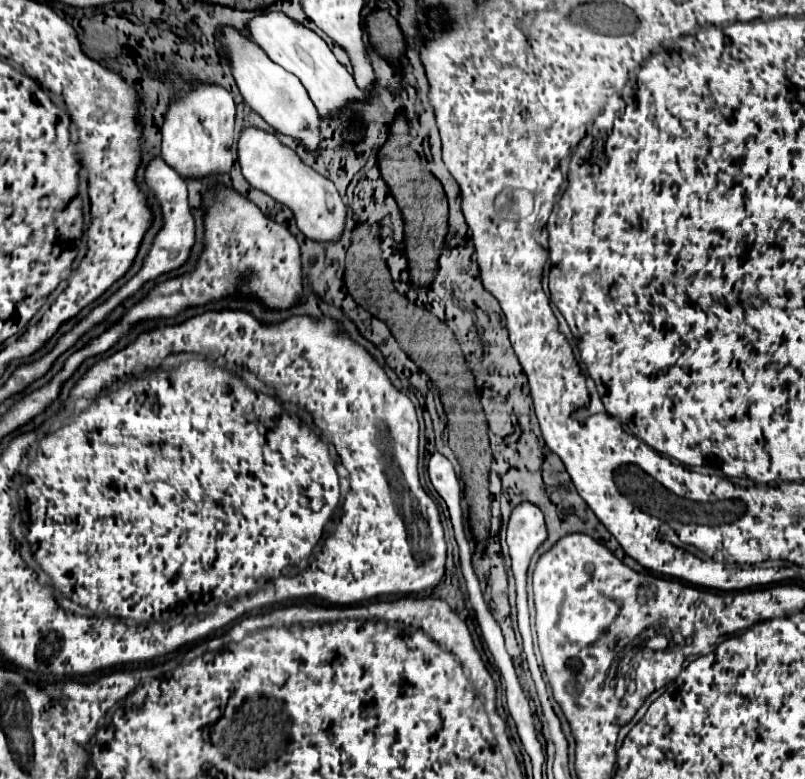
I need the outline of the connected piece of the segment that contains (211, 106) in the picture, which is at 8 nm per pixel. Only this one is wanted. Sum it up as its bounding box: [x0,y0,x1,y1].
[161,84,235,178]

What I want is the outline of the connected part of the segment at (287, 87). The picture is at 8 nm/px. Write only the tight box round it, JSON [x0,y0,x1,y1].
[219,28,319,152]

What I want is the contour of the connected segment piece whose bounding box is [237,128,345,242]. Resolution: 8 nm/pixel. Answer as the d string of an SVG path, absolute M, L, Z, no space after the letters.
M259 128L243 130L237 142L237 152L245 180L253 188L285 204L293 212L297 228L305 234L305 238L315 242L337 242L341 238L345 230L345 204L331 180L305 166L291 148L279 142L275 134L263 132Z

